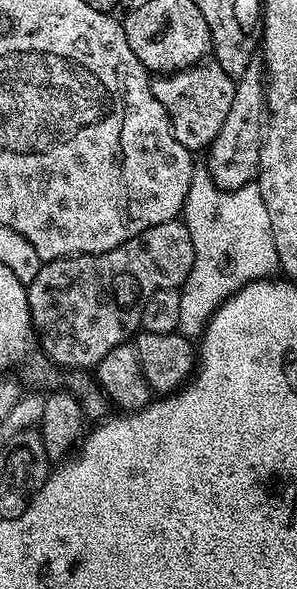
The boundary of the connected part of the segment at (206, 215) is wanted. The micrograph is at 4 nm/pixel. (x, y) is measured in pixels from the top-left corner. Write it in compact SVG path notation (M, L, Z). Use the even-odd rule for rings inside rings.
M196 168L181 220L193 239L195 258L185 283L179 289L181 319L178 332L188 339L195 339L202 334L207 318L222 301L228 301L250 281L270 278L274 274L271 272L279 269L279 256L277 243L273 243L269 207L265 207L265 199L261 199L258 184L252 183L240 189L219 189L206 168Z

